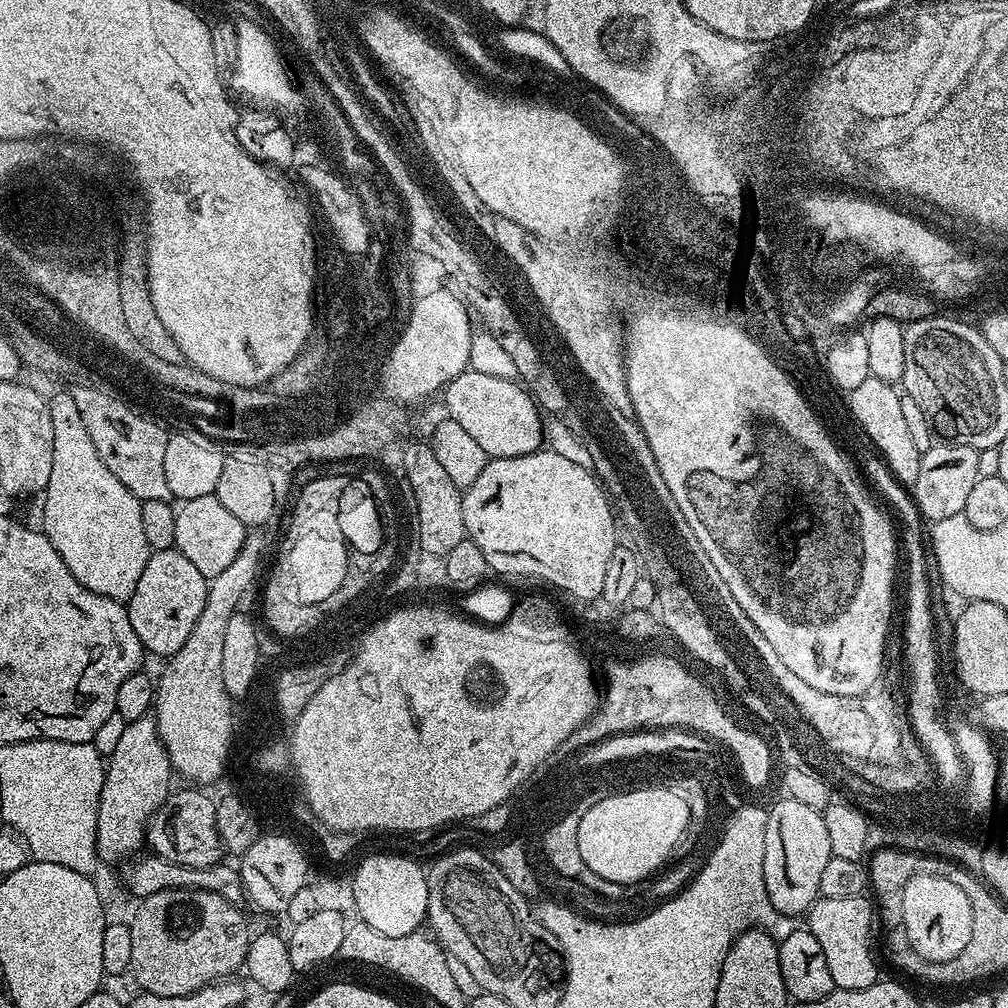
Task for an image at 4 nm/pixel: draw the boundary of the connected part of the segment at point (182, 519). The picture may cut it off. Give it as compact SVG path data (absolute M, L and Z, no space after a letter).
M216 495L190 498L176 508L174 518L175 549L181 552L193 566L209 578L222 574L240 557L246 535L245 524L234 518Z

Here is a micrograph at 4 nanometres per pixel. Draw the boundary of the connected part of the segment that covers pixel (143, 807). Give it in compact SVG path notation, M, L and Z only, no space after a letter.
M147 715L127 721L116 749L107 759L102 794L99 796L96 853L105 865L116 864L119 860L131 861L140 852L139 848L145 847L148 820L171 793L171 776L174 776L174 770L155 719Z

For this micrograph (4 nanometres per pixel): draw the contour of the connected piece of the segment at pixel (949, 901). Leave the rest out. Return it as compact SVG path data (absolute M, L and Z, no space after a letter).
M923 875L910 879L903 895L903 915L910 945L930 962L946 962L958 958L971 940L972 903L959 886L947 878Z

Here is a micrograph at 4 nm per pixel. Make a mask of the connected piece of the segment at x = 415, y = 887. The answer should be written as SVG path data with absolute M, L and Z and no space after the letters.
M368 856L351 877L355 915L365 924L374 926L378 934L402 938L402 934L417 931L428 914L428 877L408 856Z

